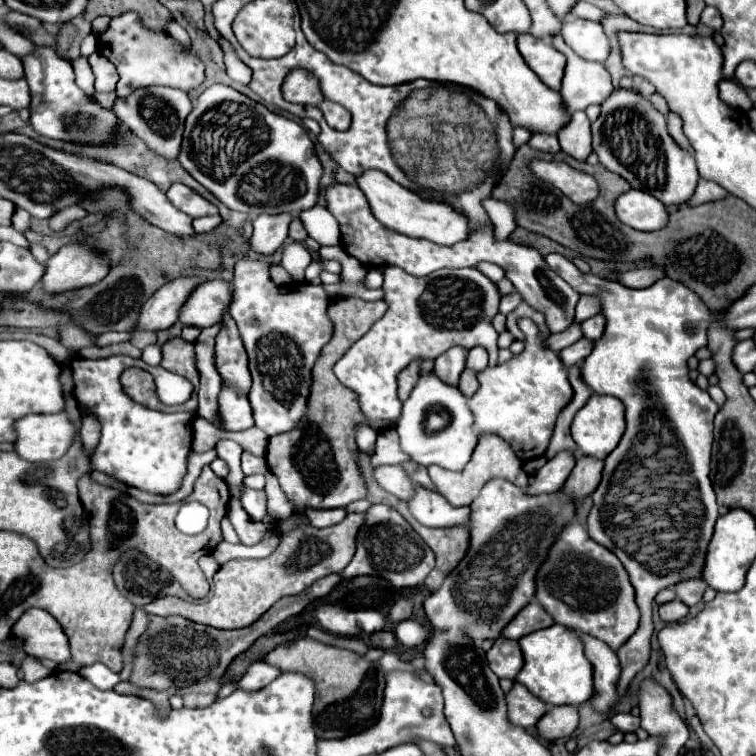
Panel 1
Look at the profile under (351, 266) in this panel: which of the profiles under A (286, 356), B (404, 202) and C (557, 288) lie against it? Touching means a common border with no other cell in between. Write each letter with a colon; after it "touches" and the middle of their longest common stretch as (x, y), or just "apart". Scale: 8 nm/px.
A: touches (327, 292)
B: apart
C: touches (354, 257)

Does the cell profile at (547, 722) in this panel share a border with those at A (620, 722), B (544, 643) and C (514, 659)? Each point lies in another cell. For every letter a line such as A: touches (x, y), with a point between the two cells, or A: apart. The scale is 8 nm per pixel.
A: apart
B: touches (563, 704)
C: apart

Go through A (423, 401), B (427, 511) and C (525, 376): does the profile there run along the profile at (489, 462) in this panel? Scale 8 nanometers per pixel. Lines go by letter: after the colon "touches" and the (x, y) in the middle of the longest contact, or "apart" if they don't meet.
A: touches (463, 466)
B: touches (450, 502)
C: touches (504, 440)

